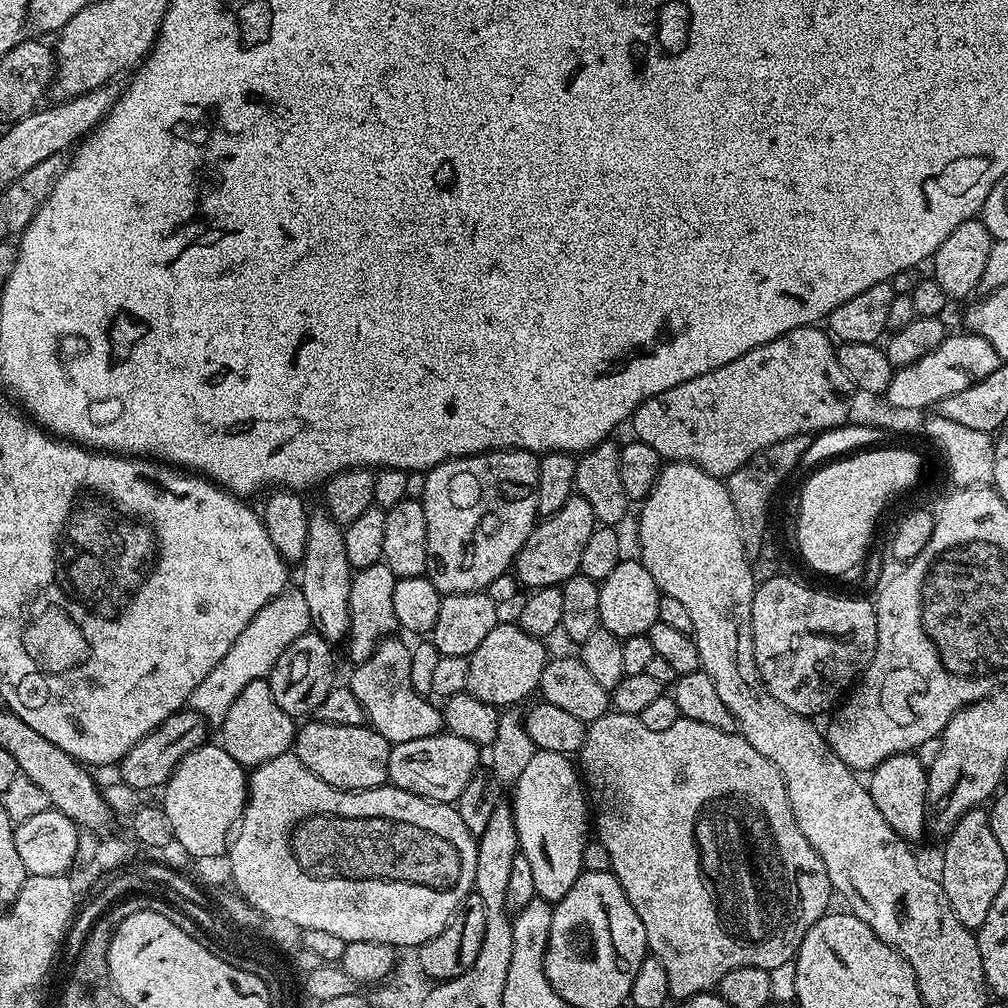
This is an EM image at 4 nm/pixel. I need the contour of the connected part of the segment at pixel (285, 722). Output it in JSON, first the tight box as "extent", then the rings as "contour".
{"extent":[218,679,297,770],"contour":[[[249,679],[242,694],[234,698],[234,706],[230,706],[226,718],[219,724],[218,740],[230,758],[251,770],[257,764],[270,762],[270,758],[278,758],[283,752],[289,751],[293,747],[297,727],[294,717],[286,714],[286,710],[274,702],[274,690],[270,690],[267,679]]]}

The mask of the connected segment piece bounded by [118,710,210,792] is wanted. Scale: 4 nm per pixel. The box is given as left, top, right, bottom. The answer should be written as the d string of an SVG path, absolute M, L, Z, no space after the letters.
M191 710L175 712L166 722L162 722L153 732L146 734L136 745L122 757L118 765L120 776L132 788L144 792L147 788L163 789L168 783L172 772L178 766L180 759L190 754L209 739L209 725Z

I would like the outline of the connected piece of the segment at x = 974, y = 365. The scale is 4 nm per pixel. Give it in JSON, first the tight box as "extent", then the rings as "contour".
{"extent":[886,330,1001,414],"contour":[[[961,330],[957,336],[948,334],[937,348],[926,354],[926,358],[918,358],[918,362],[893,371],[886,399],[904,414],[916,412],[919,408],[935,409],[942,398],[950,398],[950,394],[958,394],[958,390],[966,390],[966,386],[974,386],[974,382],[994,374],[1001,363],[998,350],[994,350],[986,338],[967,330]]]}

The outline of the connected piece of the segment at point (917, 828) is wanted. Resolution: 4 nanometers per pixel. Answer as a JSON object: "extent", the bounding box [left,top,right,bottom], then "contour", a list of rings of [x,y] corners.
{"extent":[866,752,930,842],"contour":[[[903,752],[902,754],[898,754],[897,756],[891,756],[890,758],[886,758],[884,761],[879,764],[876,768],[871,769],[870,775],[872,777],[867,777],[866,787],[868,789],[868,793],[872,795],[874,798],[874,806],[878,806],[878,810],[882,814],[882,818],[886,818],[886,822],[888,825],[898,833],[898,835],[903,836],[905,840],[909,842],[915,842],[916,839],[919,838],[920,835],[924,832],[924,824],[926,828],[926,821],[930,816],[930,805],[928,803],[928,768],[925,764],[920,761],[913,753]]]}

